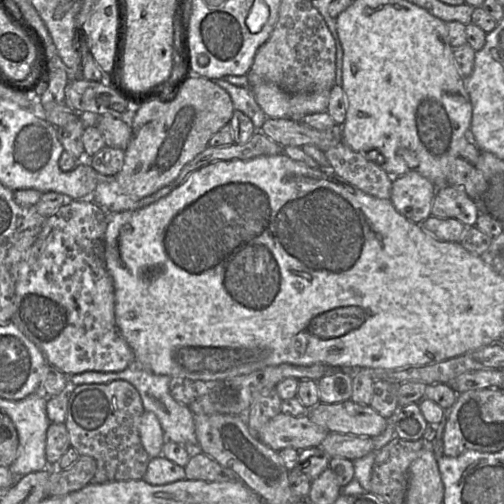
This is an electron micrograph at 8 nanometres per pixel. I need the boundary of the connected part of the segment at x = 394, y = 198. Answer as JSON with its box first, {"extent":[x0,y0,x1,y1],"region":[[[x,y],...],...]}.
{"extent":[390,172,437,224],"region":[[[417,172],[393,177],[390,200],[398,213],[421,224],[431,215],[437,187]]]}

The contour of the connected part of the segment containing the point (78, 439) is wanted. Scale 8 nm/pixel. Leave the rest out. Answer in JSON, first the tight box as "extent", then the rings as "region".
{"extent":[64,380,150,483],"region":[[[124,380],[80,384],[72,388],[64,423],[69,434],[70,447],[80,456],[90,456],[96,461],[97,469],[92,483],[143,478],[150,461],[139,436],[139,423],[144,411],[138,391]]]}

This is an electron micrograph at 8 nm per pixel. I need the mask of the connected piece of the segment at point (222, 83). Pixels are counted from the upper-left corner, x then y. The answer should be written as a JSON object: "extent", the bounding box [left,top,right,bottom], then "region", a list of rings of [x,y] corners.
{"extent":[212,79,268,131],"region":[[[214,79],[212,81],[229,94],[234,110],[239,110],[247,115],[251,119],[256,131],[260,130],[268,117],[256,102],[252,88],[236,86],[224,79]]]}

